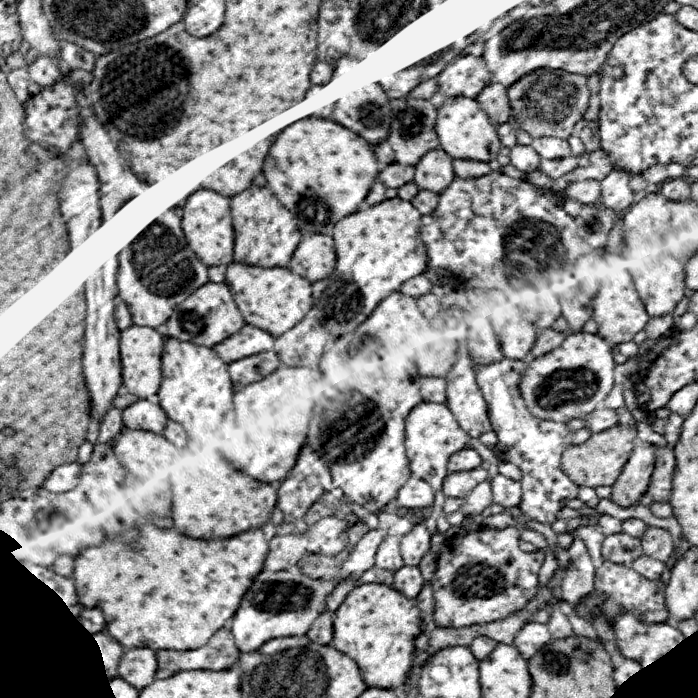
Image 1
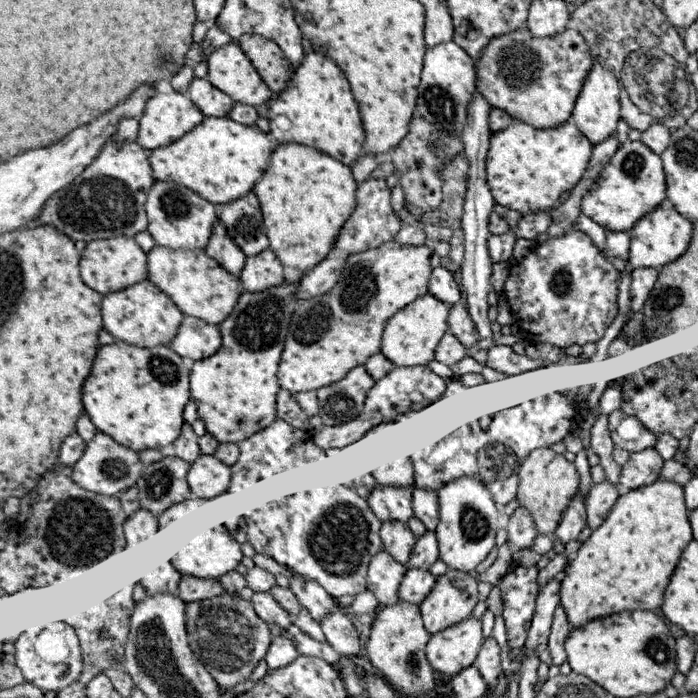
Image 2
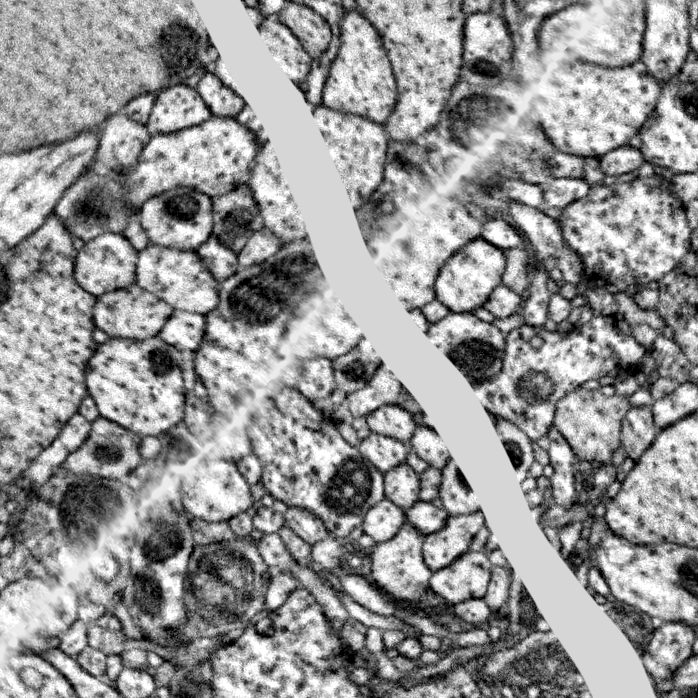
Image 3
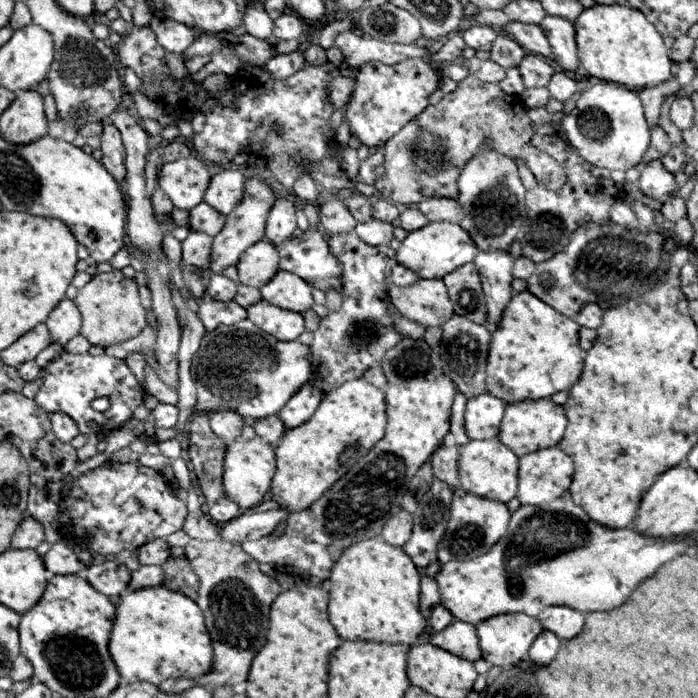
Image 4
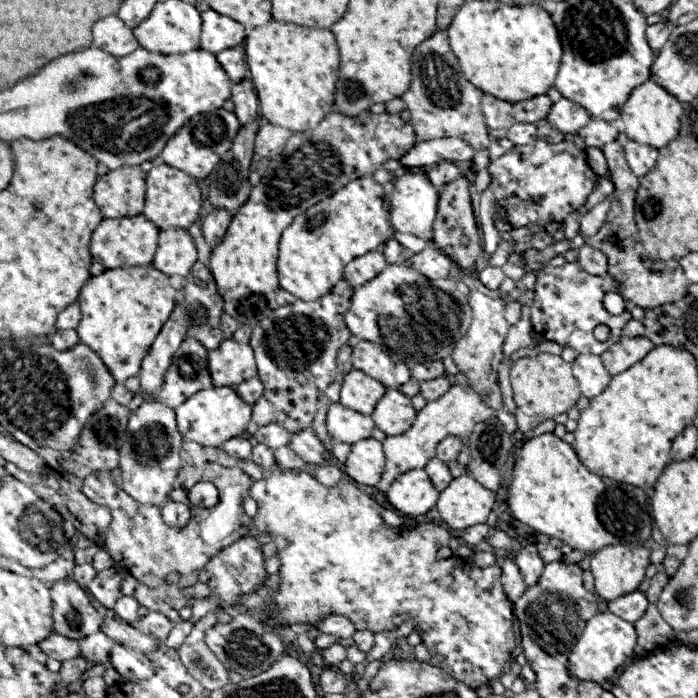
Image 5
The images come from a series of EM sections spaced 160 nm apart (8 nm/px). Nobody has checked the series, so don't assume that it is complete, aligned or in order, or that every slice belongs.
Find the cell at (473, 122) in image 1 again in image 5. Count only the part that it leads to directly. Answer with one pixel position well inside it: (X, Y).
(215, 416)

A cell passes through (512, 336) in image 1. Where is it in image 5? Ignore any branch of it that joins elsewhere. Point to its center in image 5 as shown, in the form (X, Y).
(359, 391)

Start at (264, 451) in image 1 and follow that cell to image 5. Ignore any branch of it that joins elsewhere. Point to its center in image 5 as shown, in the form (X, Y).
(297, 69)

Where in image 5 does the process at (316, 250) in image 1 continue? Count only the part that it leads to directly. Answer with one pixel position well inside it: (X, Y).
(177, 254)

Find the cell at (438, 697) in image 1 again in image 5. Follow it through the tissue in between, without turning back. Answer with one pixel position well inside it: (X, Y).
(607, 57)

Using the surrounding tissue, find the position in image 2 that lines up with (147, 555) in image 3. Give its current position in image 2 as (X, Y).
(142, 607)

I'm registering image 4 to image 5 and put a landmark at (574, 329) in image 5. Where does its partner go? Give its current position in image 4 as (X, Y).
(85, 369)

